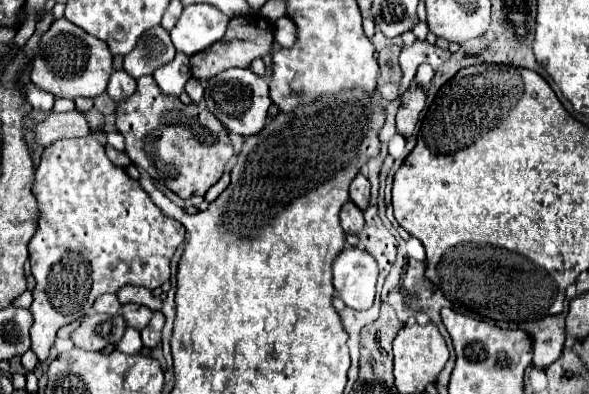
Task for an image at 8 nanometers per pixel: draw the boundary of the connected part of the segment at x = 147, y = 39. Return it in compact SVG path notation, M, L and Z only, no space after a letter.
M161 25L151 27L147 33L139 37L137 47L125 55L123 69L139 79L143 75L153 75L153 71L165 63L169 63L175 57L175 47L169 39L169 31L165 31Z

